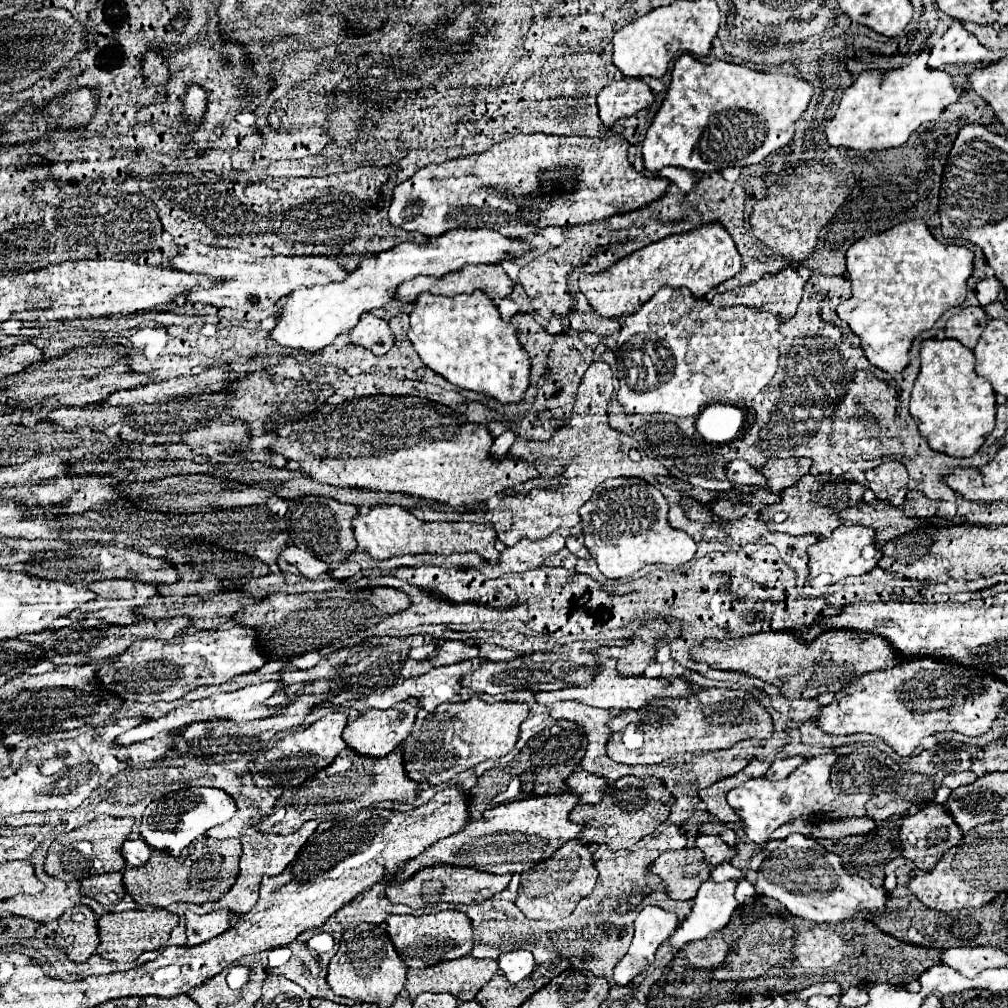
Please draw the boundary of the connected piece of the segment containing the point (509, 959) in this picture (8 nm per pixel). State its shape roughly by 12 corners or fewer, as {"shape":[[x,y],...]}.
{"shape":[[508,951],[498,967],[510,983],[534,971],[530,951]]}

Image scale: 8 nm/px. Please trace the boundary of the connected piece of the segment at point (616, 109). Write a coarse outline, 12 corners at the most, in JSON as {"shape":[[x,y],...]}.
{"shape":[[642,79],[612,81],[598,95],[606,127],[648,109]]}

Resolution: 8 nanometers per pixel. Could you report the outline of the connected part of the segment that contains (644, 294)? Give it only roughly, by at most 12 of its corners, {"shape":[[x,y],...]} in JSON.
{"shape":[[710,223],[582,275],[600,317],[632,315],[656,289],[696,299],[734,277],[742,259]]}

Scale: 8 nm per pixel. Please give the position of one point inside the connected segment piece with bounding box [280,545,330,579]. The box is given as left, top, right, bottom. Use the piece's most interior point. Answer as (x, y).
(308, 565)

